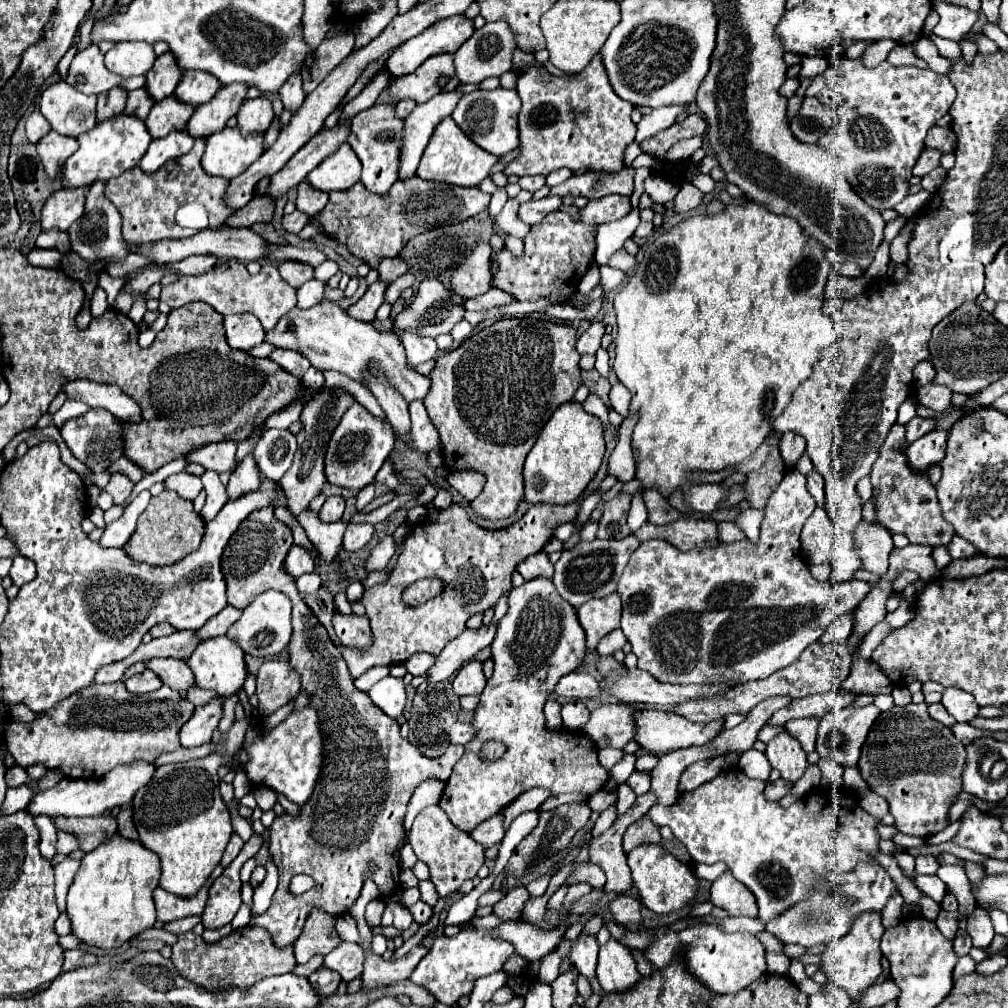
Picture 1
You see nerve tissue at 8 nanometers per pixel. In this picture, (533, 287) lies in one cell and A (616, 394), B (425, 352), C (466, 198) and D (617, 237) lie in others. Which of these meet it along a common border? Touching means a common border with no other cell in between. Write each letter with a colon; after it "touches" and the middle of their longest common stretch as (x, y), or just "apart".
A: apart
B: apart
C: apart
D: touches (604, 223)

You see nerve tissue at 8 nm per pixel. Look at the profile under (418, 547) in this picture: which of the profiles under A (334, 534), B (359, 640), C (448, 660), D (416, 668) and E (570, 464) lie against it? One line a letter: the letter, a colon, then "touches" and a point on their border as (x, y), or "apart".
A: apart
B: touches (371, 636)
C: touches (451, 640)
D: touches (420, 652)
E: touches (556, 504)

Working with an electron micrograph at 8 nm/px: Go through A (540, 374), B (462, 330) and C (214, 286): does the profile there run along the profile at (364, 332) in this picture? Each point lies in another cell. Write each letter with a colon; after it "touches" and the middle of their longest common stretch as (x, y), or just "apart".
A: touches (429, 389)
B: apart
C: touches (280, 318)

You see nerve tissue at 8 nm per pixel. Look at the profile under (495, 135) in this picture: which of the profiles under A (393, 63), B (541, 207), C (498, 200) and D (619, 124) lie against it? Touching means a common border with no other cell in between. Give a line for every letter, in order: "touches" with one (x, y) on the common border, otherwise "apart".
A: apart
B: apart
C: apart
D: touches (518, 115)

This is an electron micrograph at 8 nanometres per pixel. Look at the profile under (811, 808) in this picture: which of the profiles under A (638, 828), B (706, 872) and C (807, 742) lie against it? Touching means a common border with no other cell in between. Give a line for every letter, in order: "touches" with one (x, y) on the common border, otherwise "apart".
A: touches (653, 820)
B: touches (713, 863)
C: apart

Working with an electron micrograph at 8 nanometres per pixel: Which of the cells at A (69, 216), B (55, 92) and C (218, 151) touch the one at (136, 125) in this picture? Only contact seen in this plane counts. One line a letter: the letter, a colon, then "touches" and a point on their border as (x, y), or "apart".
A: touches (74, 186)
B: touches (87, 130)
C: apart

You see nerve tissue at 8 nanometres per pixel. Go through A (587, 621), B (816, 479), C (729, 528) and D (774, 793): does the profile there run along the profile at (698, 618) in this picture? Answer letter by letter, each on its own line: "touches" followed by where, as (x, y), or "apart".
A: touches (620, 608)
B: touches (809, 492)
C: touches (731, 542)
D: apart

